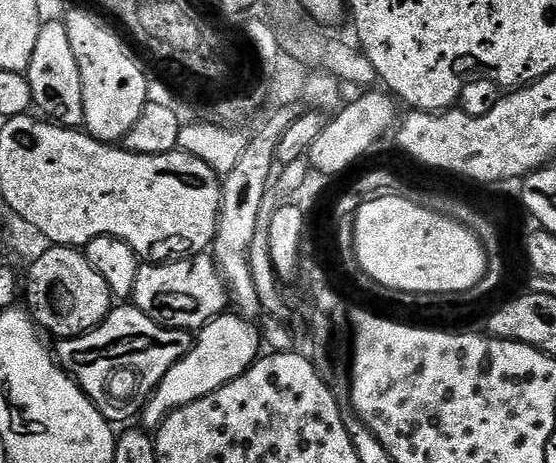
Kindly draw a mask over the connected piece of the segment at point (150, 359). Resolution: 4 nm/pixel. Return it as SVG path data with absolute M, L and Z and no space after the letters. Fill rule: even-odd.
M116 305L94 330L70 339L60 339L57 347L54 347L54 355L60 366L75 379L77 385L88 396L88 400L96 406L104 418L113 425L119 425L141 414L144 404L152 396L162 377L166 377L170 365L186 357L193 342L194 335L191 330L180 331L178 328L164 327L135 305Z

